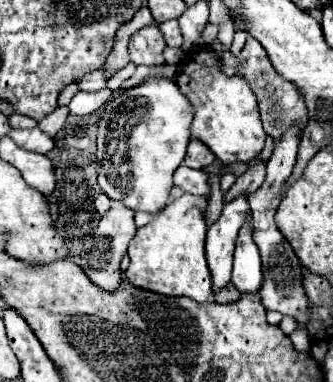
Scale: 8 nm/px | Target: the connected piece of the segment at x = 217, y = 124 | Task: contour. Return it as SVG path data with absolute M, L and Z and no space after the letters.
M201 50L195 58L181 64L181 74L177 86L191 100L195 108L195 118L191 124L193 138L205 142L211 152L223 164L233 162L251 162L257 158L265 146L265 132L259 118L259 108L255 94L241 76L225 76L221 72L221 62L213 56L211 50Z

